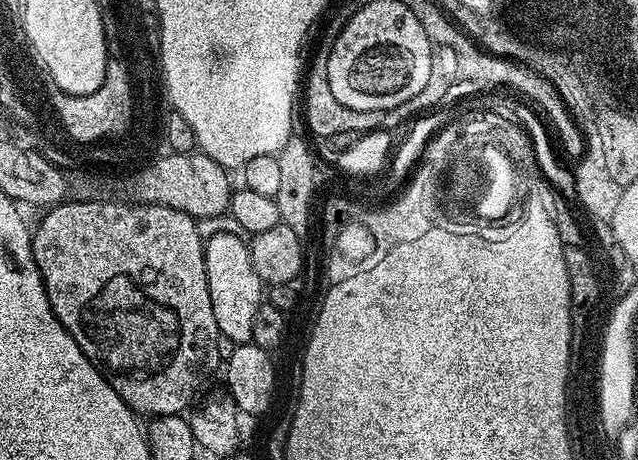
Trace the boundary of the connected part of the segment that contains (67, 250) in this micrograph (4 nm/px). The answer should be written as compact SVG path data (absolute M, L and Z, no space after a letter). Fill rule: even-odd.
M91 198L89 201L63 201L57 206L51 206L46 216L38 223L38 228L35 226L32 231L32 242L34 245L34 260L38 266L40 277L44 281L44 289L48 301L52 305L52 309L56 313L56 317L60 321L62 328L69 333L76 341L76 345L80 345L80 349L88 357L88 361L92 361L92 365L99 373L106 378L108 385L112 385L112 389L116 389L116 393L120 393L120 397L127 405L130 406L131 411L139 417L157 417L160 415L182 415L185 412L185 407L189 405L194 399L194 394L202 387L202 382L213 373L214 370L219 370L220 360L218 358L218 340L220 338L218 333L218 326L216 325L216 313L212 313L212 297L208 293L208 281L206 280L206 249L204 246L204 235L198 232L199 224L196 219L188 213L181 212L180 209L162 207L160 204L140 203L135 201L107 201L102 198Z

